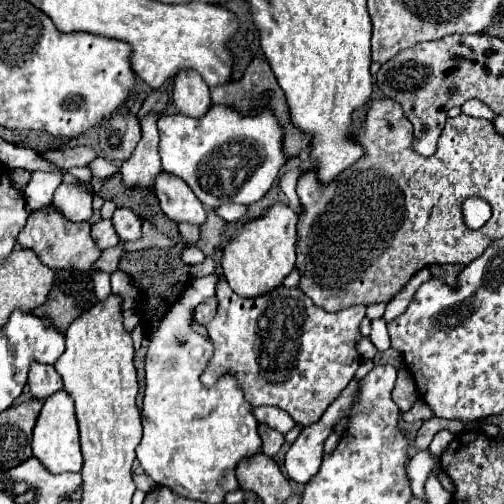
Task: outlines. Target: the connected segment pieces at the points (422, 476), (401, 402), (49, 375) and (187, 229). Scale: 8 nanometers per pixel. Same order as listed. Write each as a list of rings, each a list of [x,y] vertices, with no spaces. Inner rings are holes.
[[[418,452],[416,456],[412,456],[408,460],[408,478],[410,478],[410,484],[412,484],[412,492],[414,496],[422,496],[422,500],[426,502],[426,496],[424,496],[424,484],[430,476],[430,472],[436,468],[436,458],[432,456],[432,452]]]
[[[400,368],[398,370],[398,380],[396,380],[396,386],[392,390],[392,400],[394,404],[406,412],[412,408],[414,400],[418,398],[418,390],[416,390],[416,384],[412,382],[412,374],[408,372],[408,368]]]
[[[34,360],[30,364],[30,372],[28,372],[28,388],[34,398],[46,400],[54,392],[62,390],[62,380],[54,366],[46,366],[46,364],[40,364]]]
[[[182,222],[182,224],[178,226],[178,230],[180,230],[180,236],[184,238],[186,246],[194,246],[194,244],[198,242],[198,238],[200,238],[200,228],[198,228],[198,226],[192,226],[192,224]]]

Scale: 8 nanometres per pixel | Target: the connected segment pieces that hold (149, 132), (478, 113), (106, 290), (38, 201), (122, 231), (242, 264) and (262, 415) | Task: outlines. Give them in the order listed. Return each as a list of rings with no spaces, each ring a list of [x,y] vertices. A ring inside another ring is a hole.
[[[148,114],[142,124],[142,140],[138,142],[130,160],[120,166],[120,176],[124,186],[128,188],[152,188],[156,176],[162,172],[160,156],[158,156],[158,116]]]
[[[468,100],[464,106],[462,106],[462,112],[464,114],[468,114],[468,116],[472,116],[472,118],[486,118],[486,120],[494,120],[494,112],[488,108],[488,106],[484,106],[480,100]]]
[[[106,272],[94,274],[94,294],[98,300],[106,300],[110,296],[110,274]]]
[[[32,172],[32,180],[24,188],[24,196],[30,210],[42,210],[44,206],[50,206],[52,194],[60,186],[60,182],[62,182],[60,174]]]
[[[116,208],[114,216],[112,216],[112,224],[114,224],[114,228],[116,228],[122,242],[134,242],[134,240],[140,238],[142,222],[132,210]]]
[[[276,202],[262,218],[246,222],[244,228],[224,246],[222,270],[230,288],[238,296],[258,298],[282,286],[296,262],[296,222],[298,216],[286,204]]]
[[[260,406],[260,408],[254,408],[252,414],[256,416],[258,422],[264,422],[268,424],[270,428],[286,434],[290,432],[290,416],[288,412],[280,410],[280,408],[274,408],[274,406]]]

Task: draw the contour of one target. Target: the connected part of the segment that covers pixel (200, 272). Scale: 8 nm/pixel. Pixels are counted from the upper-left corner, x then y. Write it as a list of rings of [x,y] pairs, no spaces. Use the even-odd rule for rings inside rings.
[[[207,256],[203,262],[192,265],[190,267],[190,275],[192,278],[207,276],[213,274],[215,268],[215,261],[209,256]]]

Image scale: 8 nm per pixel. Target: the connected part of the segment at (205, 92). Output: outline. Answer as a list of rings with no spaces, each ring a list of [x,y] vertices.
[[[184,72],[184,76],[176,76],[172,100],[174,100],[176,112],[190,118],[204,116],[212,104],[210,90],[204,84],[204,80],[196,76],[196,72]]]

